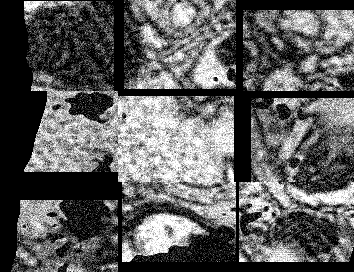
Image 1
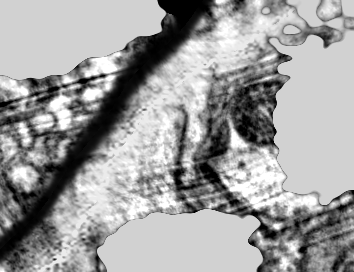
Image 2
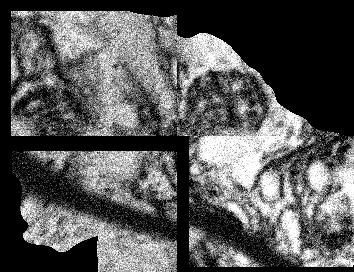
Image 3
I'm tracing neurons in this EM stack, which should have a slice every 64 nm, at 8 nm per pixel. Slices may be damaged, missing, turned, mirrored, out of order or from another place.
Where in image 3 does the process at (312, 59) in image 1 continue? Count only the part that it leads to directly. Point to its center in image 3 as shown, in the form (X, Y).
(317, 177)

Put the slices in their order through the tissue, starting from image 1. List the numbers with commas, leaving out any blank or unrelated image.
1, 2, 3

